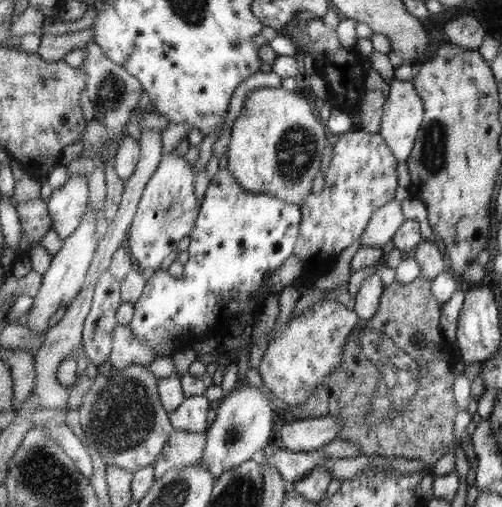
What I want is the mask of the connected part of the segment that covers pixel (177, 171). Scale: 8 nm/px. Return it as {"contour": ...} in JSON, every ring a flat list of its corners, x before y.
{"contour":[[176,148,162,156,155,174,147,182,136,209,133,221,127,230,127,245,139,267,159,267,169,253,175,251,177,243,195,229,195,217,200,213,197,197,193,193,191,164]]}

